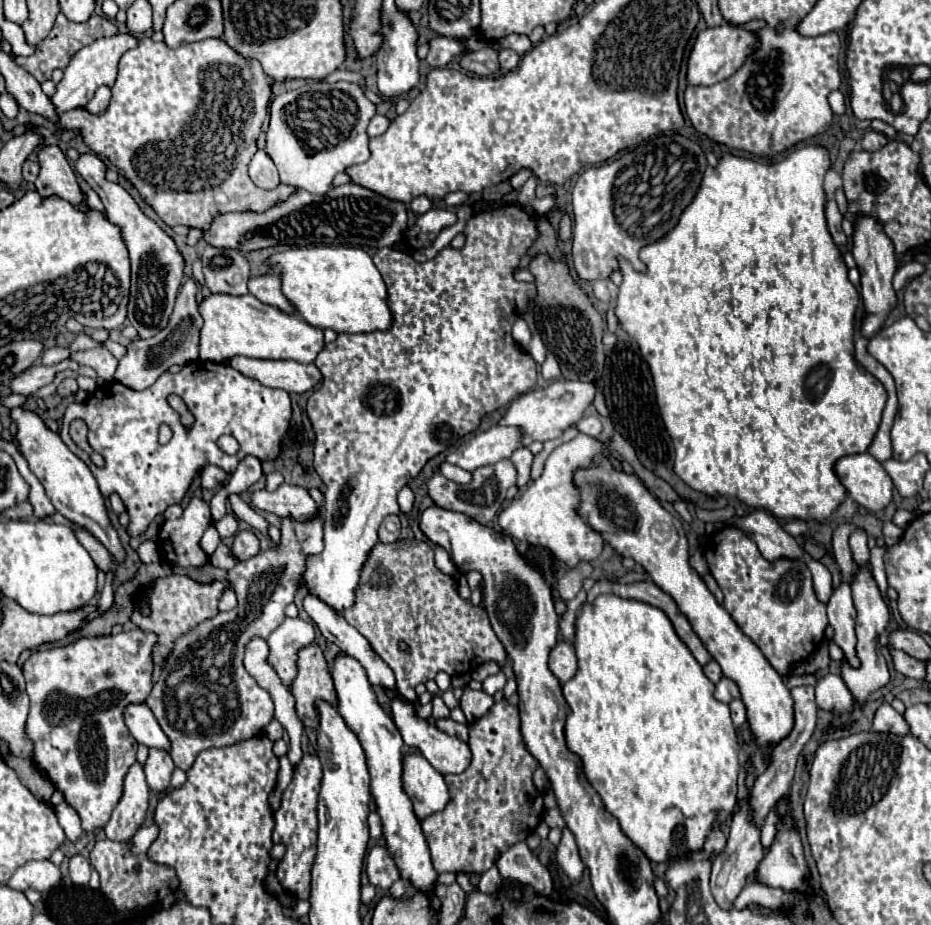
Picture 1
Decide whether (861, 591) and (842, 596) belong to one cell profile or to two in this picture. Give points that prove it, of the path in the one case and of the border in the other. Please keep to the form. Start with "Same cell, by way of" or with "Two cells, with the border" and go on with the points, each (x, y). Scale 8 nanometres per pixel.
Two cells, with the border (844, 660), (854, 669), (860, 667), (860, 658), (856, 651), (855, 622), (857, 611), (852, 599), (852, 588), (849, 581)

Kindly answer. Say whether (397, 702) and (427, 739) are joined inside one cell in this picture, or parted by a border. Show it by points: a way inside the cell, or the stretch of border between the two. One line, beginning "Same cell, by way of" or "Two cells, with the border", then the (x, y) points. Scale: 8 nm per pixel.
Same cell, by way of (407, 722)

